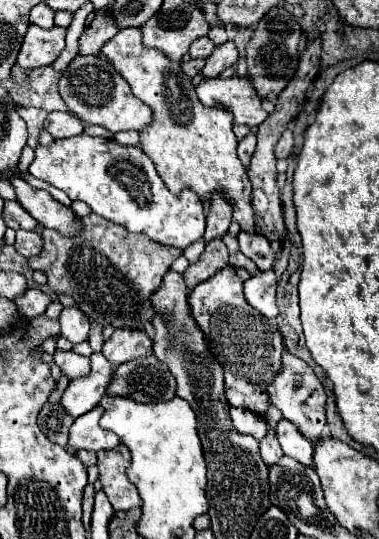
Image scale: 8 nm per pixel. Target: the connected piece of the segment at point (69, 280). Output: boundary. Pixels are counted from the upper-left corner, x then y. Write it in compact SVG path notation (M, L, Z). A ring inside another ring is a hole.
M94 213L82 217L82 221L84 231L80 237L64 237L52 229L44 229L44 249L38 257L30 259L30 267L44 271L50 289L74 297L90 319L102 325L112 323L116 329L148 329L152 333L150 319L154 317L154 309L150 297L182 251L156 243L142 233L128 233L122 225Z

